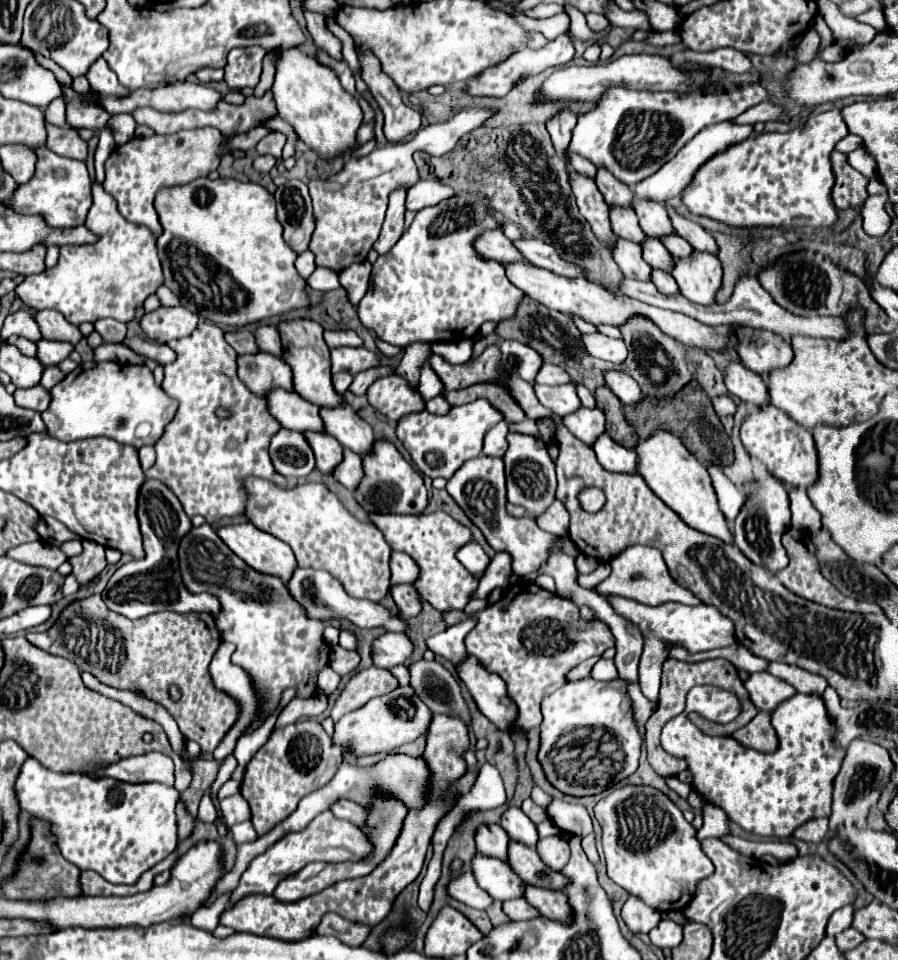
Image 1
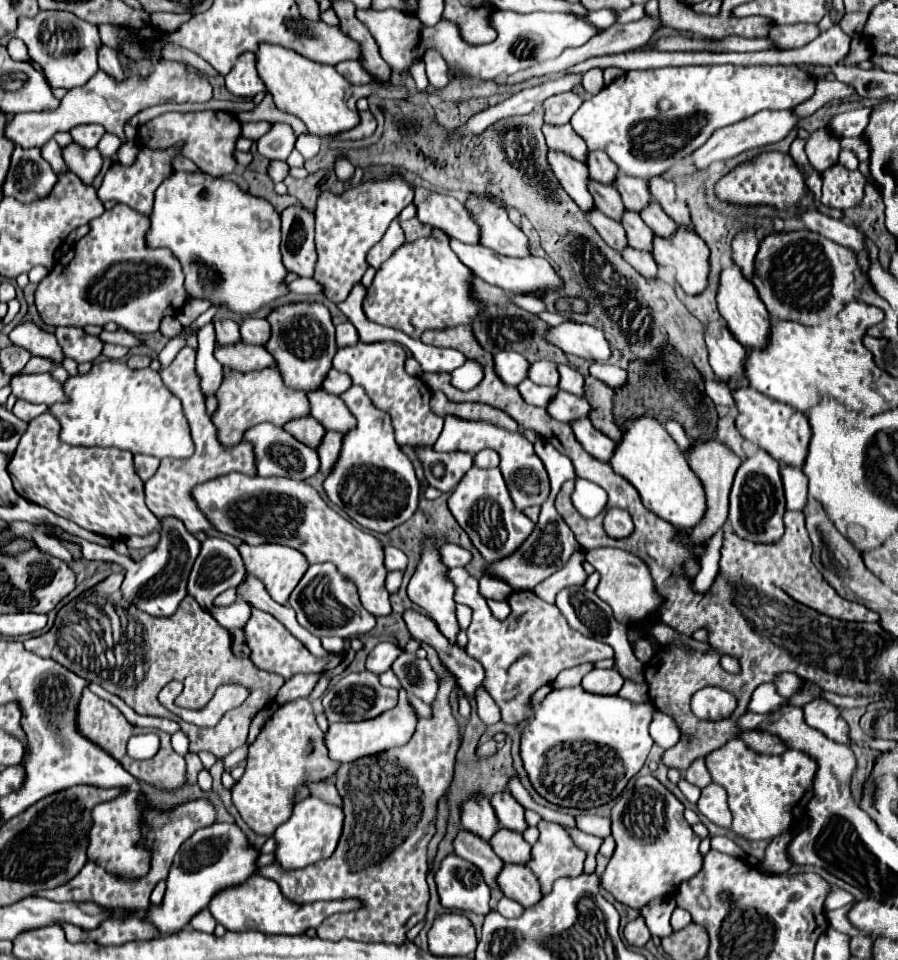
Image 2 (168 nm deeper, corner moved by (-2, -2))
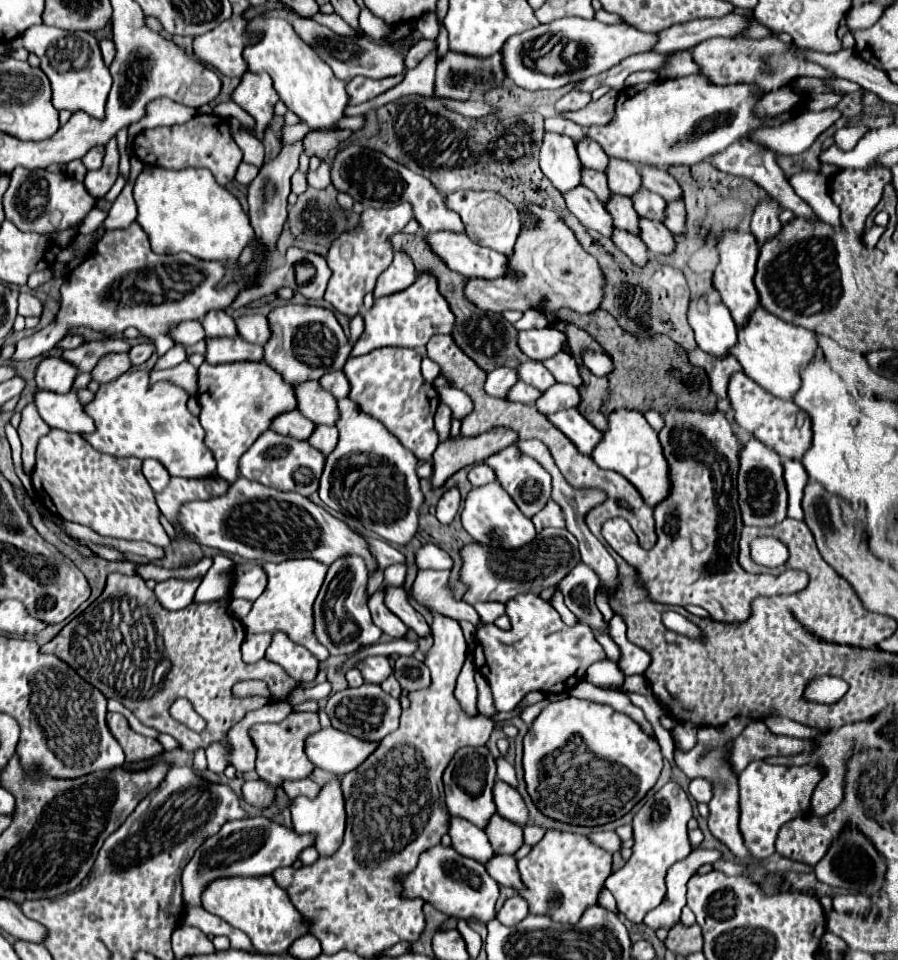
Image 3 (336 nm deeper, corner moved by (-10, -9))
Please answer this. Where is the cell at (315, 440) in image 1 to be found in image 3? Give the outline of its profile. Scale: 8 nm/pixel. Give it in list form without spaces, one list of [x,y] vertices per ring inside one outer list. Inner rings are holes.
[[[284,413],[282,417],[276,417],[274,419],[274,429],[276,433],[282,433],[282,435],[288,435],[288,437],[294,437],[294,439],[300,439],[300,441],[308,441],[310,435],[314,433],[316,425],[312,421],[308,421],[302,413]]]

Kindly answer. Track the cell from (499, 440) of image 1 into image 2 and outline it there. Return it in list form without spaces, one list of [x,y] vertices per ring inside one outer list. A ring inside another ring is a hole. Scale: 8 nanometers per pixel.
[[[480,450],[474,456],[474,466],[478,466],[478,468],[496,468],[498,462],[500,462],[500,458],[494,450]]]

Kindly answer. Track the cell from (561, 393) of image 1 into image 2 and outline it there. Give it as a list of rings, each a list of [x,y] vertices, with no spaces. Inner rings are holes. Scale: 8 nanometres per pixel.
[[[530,380],[520,382],[516,388],[518,388],[518,392],[522,394],[524,402],[528,402],[528,404],[532,404],[532,406],[546,406],[548,400],[558,392],[558,388],[538,386],[538,384],[530,382]]]

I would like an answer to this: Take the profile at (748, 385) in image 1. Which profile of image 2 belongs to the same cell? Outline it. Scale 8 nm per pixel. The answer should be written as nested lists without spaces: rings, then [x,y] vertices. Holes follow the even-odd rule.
[[[704,326],[704,338],[708,348],[708,362],[714,374],[722,380],[734,380],[736,376],[742,376],[746,348],[730,334],[730,330],[722,326],[720,336],[712,336]]]

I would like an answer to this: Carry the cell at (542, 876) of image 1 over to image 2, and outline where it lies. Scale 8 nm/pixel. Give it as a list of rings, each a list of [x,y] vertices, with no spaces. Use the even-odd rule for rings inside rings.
[[[498,828],[490,838],[490,846],[504,862],[526,864],[530,860],[530,844],[514,830]]]

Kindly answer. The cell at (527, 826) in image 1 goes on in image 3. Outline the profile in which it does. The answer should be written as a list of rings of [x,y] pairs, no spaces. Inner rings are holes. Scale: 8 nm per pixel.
[[[496,781],[494,803],[496,803],[496,811],[500,817],[504,817],[516,825],[526,825],[528,809],[524,805],[524,799],[520,797],[520,793],[514,787],[506,785],[504,781]]]

